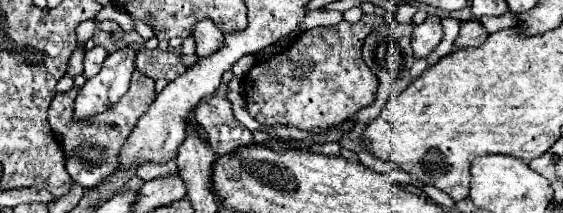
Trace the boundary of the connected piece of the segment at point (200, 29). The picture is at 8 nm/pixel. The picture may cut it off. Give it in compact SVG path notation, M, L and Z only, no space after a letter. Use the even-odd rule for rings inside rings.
M204 20L200 24L196 24L194 28L194 38L196 38L196 54L202 56L210 56L214 52L218 52L224 46L224 36L218 32L218 28Z

